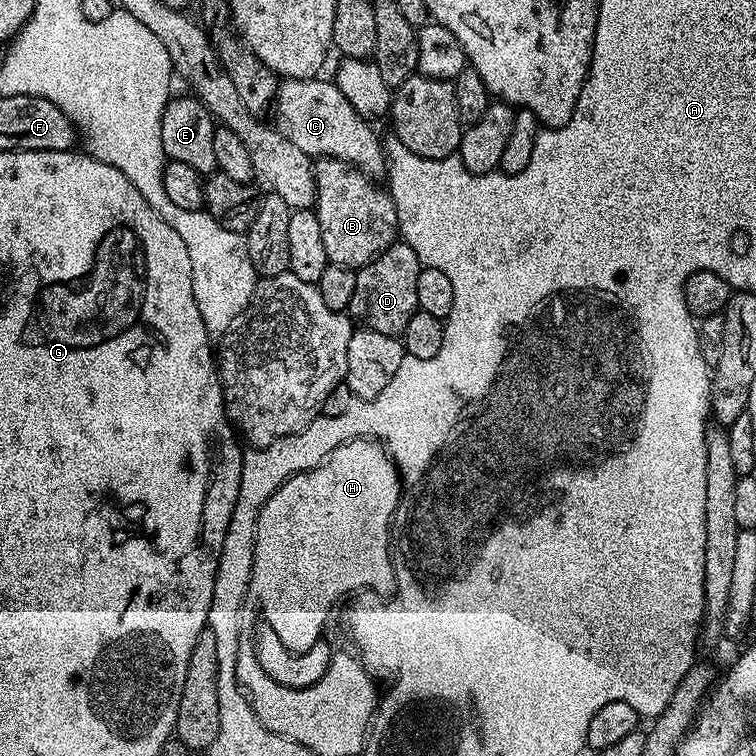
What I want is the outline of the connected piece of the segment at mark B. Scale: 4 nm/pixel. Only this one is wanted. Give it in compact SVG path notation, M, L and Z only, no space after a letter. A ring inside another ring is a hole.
M320 158L315 161L314 164L316 170L316 203L314 205L314 211L318 218L318 226L322 226L322 242L326 246L326 254L328 255L328 263L341 264L347 268L358 270L363 264L369 264L374 258L378 258L382 254L382 250L389 248L391 244L397 243L398 229L400 223L398 222L398 214L396 213L396 207L392 201L391 195L383 187L380 188L376 185L377 181L373 177L368 176L364 172L360 172L353 164L347 164L341 160L330 160L327 158Z

